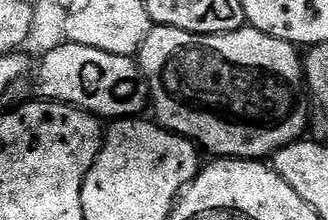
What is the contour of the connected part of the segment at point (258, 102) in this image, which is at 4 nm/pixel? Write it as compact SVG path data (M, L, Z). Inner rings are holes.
M156 25L139 49L138 62L148 83L151 110L156 110L155 122L161 127L192 140L212 157L264 161L286 145L305 138L304 130L310 127L304 59L296 51L297 44L270 37L251 25L225 35L195 35Z

